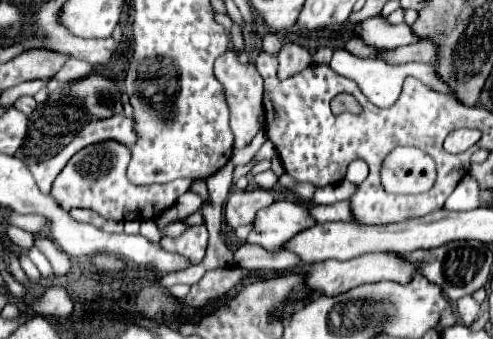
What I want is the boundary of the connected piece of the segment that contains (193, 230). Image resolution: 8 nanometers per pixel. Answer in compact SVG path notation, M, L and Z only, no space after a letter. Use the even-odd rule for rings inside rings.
M193 224L179 238L163 238L161 242L163 242L163 248L175 250L179 254L187 254L193 260L193 264L197 264L205 256L207 236L209 234L203 224Z

